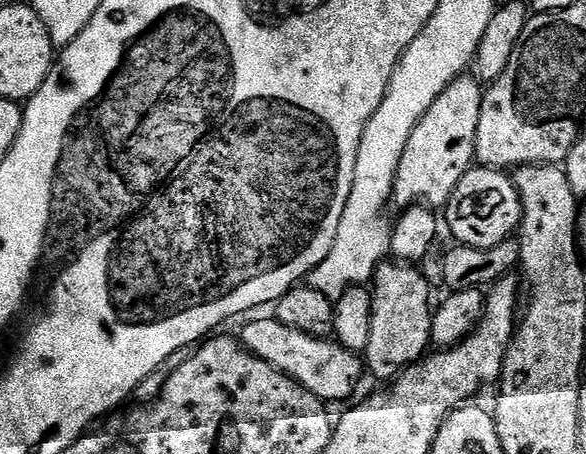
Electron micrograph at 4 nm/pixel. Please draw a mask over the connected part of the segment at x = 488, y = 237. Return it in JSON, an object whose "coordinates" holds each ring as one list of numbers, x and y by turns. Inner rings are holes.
{"coordinates":[[475,165,465,173,465,177,461,177,461,181,457,181,445,214,446,230,447,227,451,230,456,244,484,251,508,242,518,232,523,206,510,174,493,167]]}

